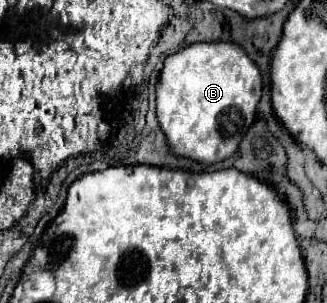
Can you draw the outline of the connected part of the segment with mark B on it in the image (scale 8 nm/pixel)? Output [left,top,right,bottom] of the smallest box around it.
[156,42,262,164]

